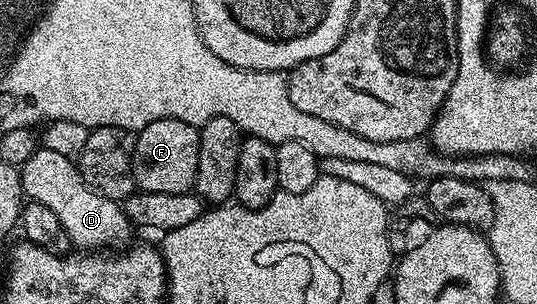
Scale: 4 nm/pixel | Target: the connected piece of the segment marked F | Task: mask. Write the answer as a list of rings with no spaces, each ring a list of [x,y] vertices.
[[[156,120],[136,133],[133,141],[133,182],[142,192],[185,194],[197,183],[200,131],[178,120]]]

